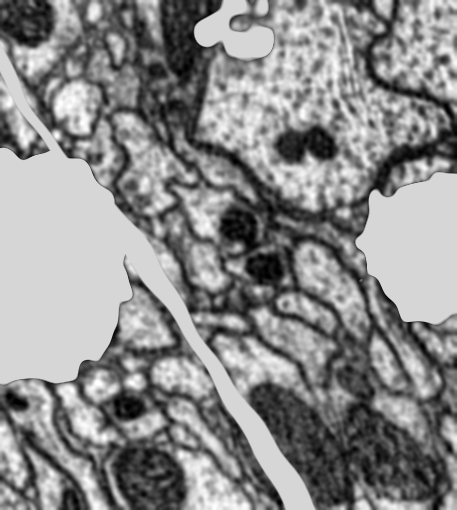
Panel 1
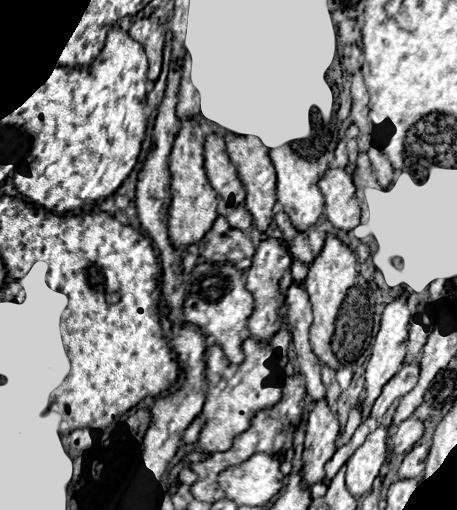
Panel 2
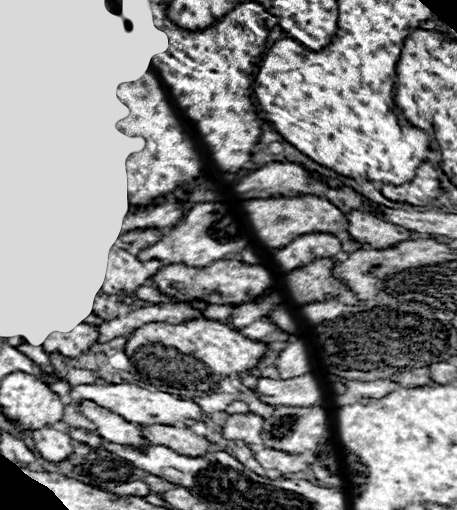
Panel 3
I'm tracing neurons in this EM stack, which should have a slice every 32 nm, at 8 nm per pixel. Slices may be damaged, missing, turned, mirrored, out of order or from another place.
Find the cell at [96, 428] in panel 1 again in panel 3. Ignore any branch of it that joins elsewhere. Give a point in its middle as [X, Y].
[287, 464]

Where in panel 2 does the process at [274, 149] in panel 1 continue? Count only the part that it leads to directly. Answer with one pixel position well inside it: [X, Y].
[81, 330]

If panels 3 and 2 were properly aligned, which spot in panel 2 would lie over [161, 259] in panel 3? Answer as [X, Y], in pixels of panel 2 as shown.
[241, 341]

